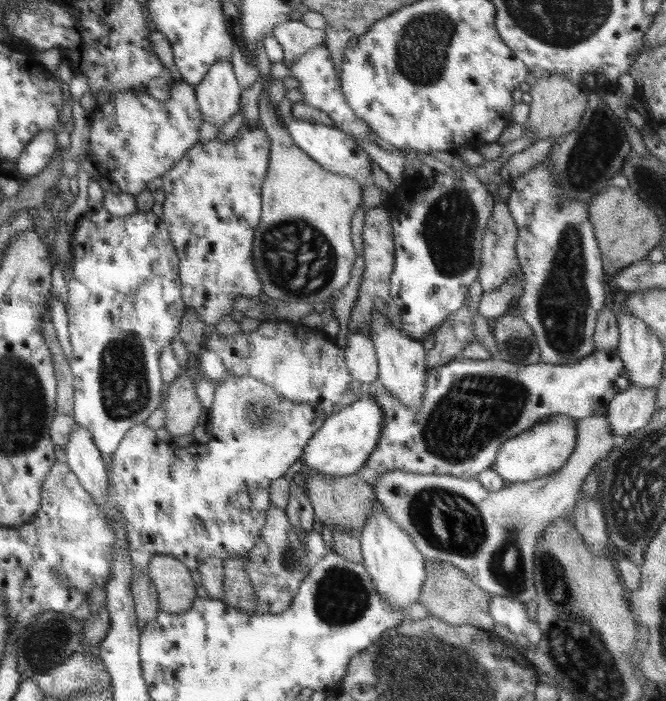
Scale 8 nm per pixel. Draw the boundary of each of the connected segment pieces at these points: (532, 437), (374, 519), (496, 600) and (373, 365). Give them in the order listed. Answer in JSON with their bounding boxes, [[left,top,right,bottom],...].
[[490,414,577,483],[358,501,428,610],[489,595,542,649],[345,333,378,385]]

